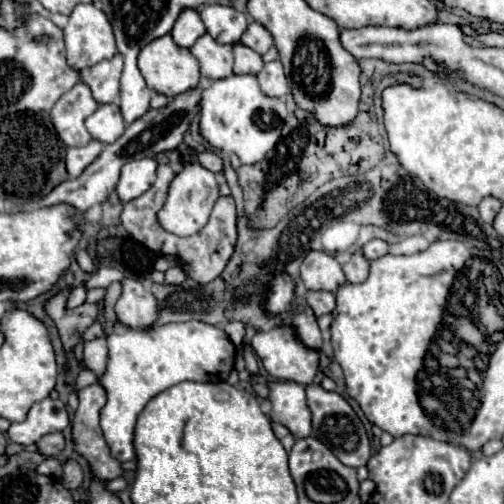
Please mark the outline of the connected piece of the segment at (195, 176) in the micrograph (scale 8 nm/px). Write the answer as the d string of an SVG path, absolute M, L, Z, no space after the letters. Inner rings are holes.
M198 162L184 164L182 170L176 172L174 180L170 182L166 202L160 208L160 212L156 214L158 224L164 230L168 230L168 232L172 232L176 236L192 236L198 230L202 230L204 224L208 222L208 216L210 216L210 210L212 210L216 198L218 198L218 178L216 178L216 174L206 170Z

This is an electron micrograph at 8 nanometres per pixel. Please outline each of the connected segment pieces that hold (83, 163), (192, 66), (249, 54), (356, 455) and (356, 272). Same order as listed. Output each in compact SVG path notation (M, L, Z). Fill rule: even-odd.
M90 140L86 146L76 146L76 148L68 148L66 152L66 170L70 178L78 178L84 168L96 160L96 156L100 154L102 144L96 140Z
M164 34L164 36L160 36L140 48L138 68L140 68L146 84L156 92L166 94L168 98L182 94L184 90L188 90L188 88L196 86L196 82L200 82L200 66L196 62L196 58L192 58L188 48L176 46L170 34Z
M240 42L234 44L234 74L258 74L260 66L264 66L260 54Z
M310 384L306 388L306 400L308 400L308 408L312 412L312 436L318 438L320 442L324 442L334 456L346 464L346 466L364 466L370 458L370 440L366 436L364 424L360 422L358 414L352 410L352 406L336 392L326 392L322 390L322 386Z
M354 252L350 262L346 262L342 268L344 268L344 274L346 274L346 280L348 282L364 282L368 278L368 266L370 262L364 258L362 252Z

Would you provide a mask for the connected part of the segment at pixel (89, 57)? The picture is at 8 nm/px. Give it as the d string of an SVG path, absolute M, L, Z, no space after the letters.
M78 4L64 28L66 58L74 70L112 58L116 50L112 24L94 4Z

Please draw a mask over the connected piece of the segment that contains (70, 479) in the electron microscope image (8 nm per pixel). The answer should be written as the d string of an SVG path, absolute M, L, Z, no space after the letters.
M68 460L64 464L64 472L62 472L62 482L68 490L76 490L82 486L84 480L84 470L76 460Z

